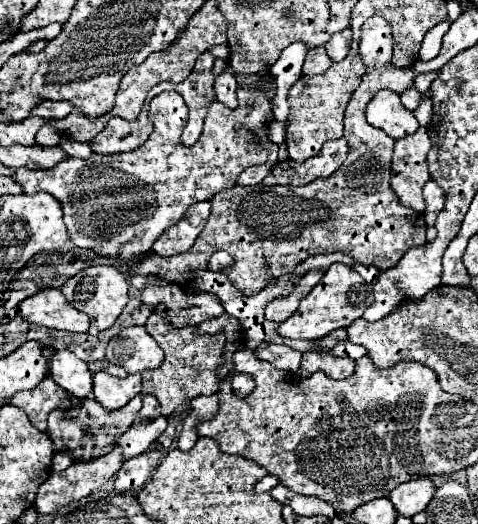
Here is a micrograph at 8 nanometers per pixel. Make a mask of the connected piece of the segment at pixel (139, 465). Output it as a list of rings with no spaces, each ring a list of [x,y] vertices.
[[[173,428],[165,430],[163,436],[141,456],[135,456],[131,460],[125,460],[123,466],[119,468],[119,472],[113,476],[115,482],[115,492],[127,492],[127,490],[139,490],[147,480],[149,474],[157,468],[157,464],[161,462],[163,454],[167,454],[169,446],[177,440]]]

